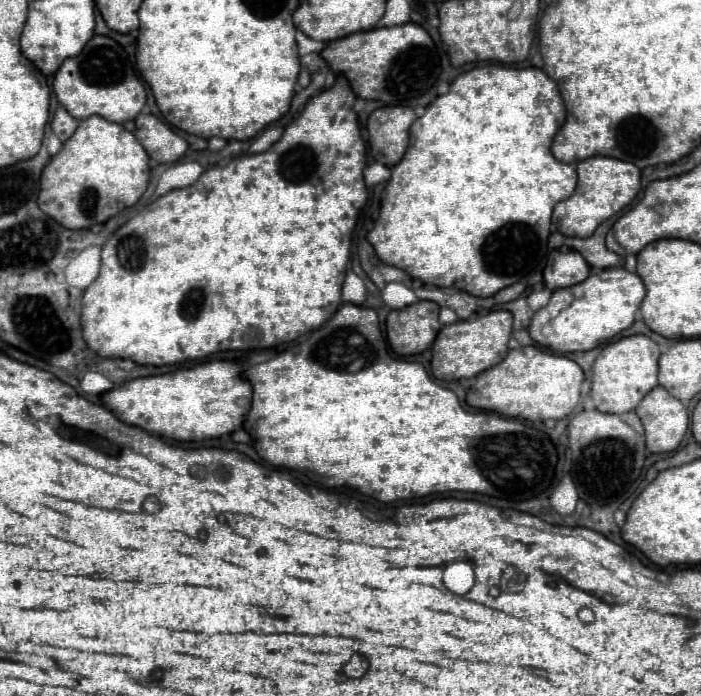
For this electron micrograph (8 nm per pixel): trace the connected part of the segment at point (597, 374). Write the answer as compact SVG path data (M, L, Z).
M643 334L625 336L617 342L607 344L599 352L593 364L591 398L595 402L595 408L601 412L611 412L611 414L623 414L623 412L635 410L641 398L657 386L659 356L661 356L659 346L649 336L643 336Z

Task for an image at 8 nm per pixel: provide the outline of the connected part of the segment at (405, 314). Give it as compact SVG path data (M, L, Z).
M419 300L407 308L393 310L387 316L385 330L395 354L411 356L425 352L441 330L439 304L433 304L431 300Z

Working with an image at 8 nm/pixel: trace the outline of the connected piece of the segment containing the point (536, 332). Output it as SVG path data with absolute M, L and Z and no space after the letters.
M605 268L581 284L555 290L549 304L533 314L529 334L551 352L569 354L593 350L633 324L643 298L645 284L639 274L627 272L625 268Z

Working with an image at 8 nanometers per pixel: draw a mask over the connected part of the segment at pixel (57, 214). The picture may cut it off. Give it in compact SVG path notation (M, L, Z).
M91 116L79 122L75 134L63 144L61 152L53 156L51 164L45 166L37 204L47 216L57 220L65 228L71 228L71 230L91 228L95 224L103 224L117 212L133 206L147 190L147 184L149 184L149 156L145 148L137 142L133 132L101 116Z

